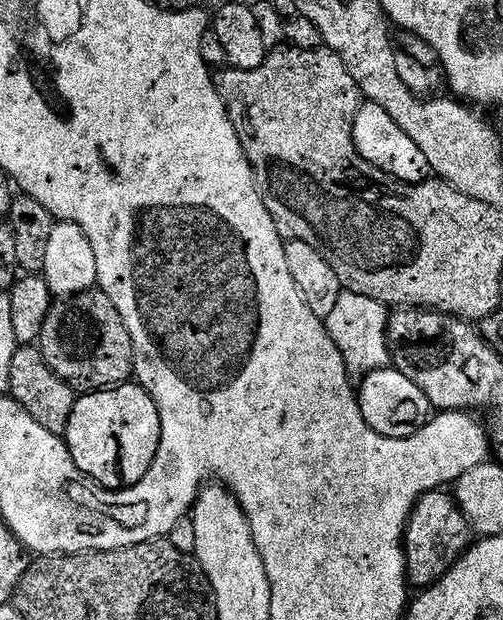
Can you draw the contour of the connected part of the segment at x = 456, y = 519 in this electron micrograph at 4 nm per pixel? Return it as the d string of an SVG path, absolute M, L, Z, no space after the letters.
M449 490L429 491L419 497L406 523L406 578L414 589L433 587L472 546L472 528Z

